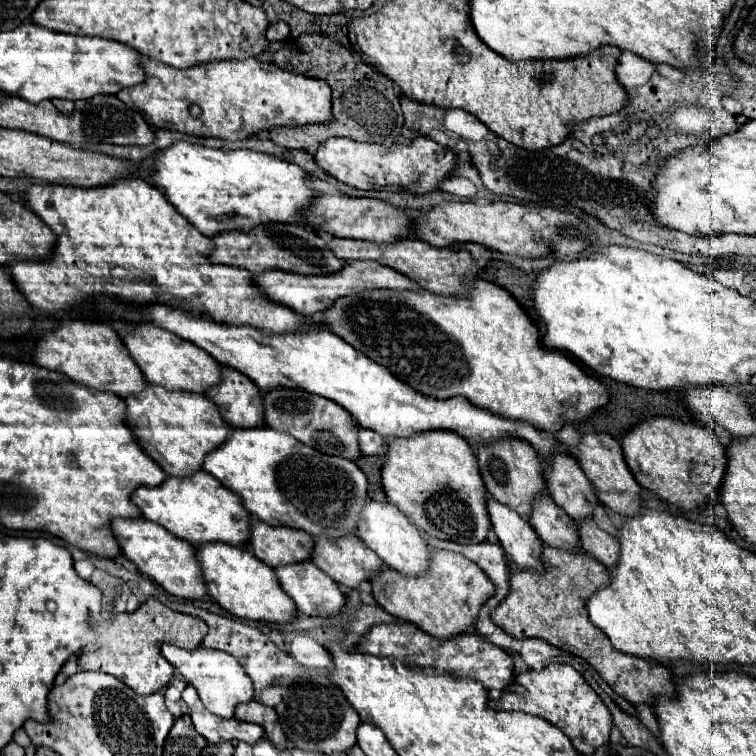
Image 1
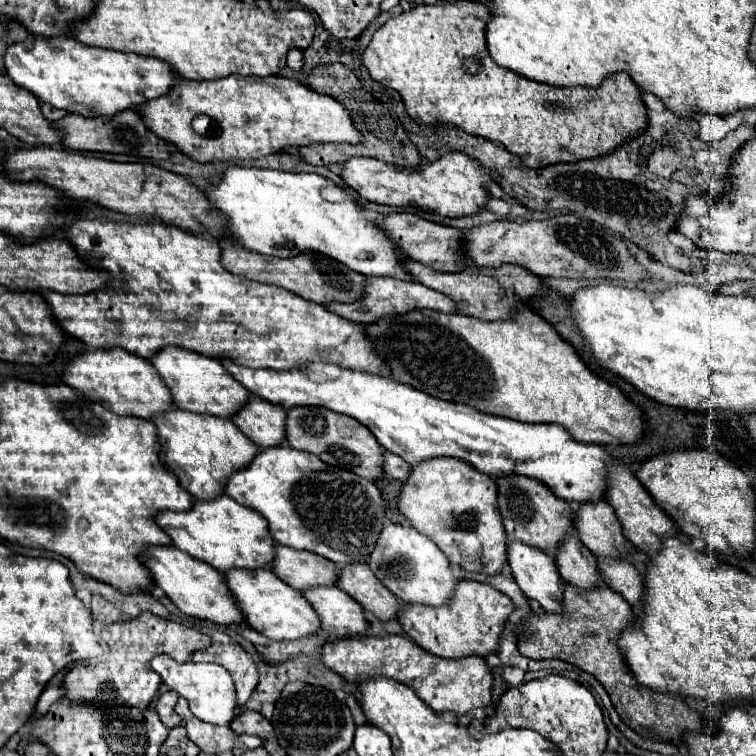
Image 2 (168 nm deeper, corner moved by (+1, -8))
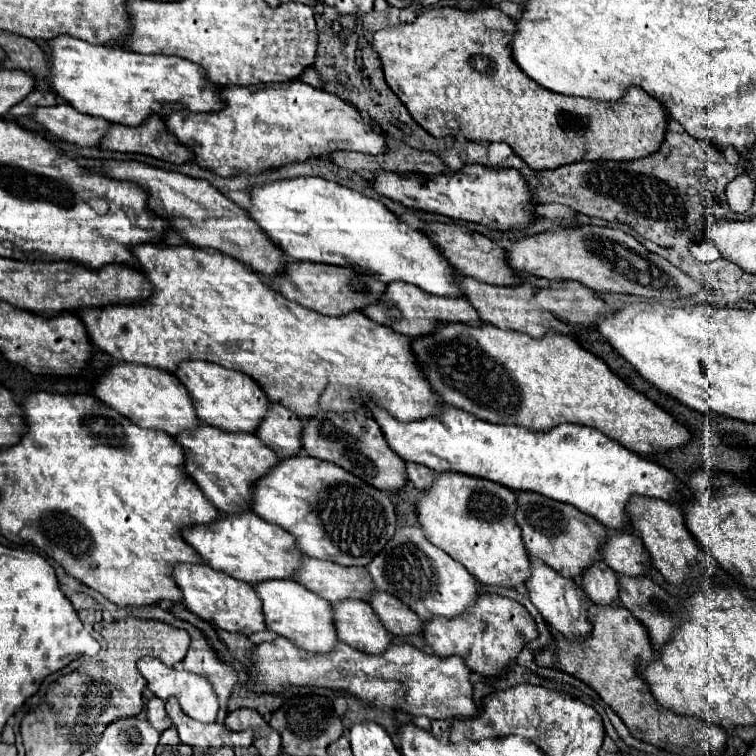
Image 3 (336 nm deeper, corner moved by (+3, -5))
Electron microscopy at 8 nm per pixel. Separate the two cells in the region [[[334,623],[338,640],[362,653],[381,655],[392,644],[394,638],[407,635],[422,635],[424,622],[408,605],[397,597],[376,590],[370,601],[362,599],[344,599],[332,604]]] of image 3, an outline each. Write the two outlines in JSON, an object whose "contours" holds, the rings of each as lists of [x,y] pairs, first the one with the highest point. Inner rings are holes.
{"contours":[[[[376,590],[375,596],[368,603],[393,638],[422,635],[424,622],[397,597]]],[[[344,599],[332,604],[338,640],[362,653],[381,655],[394,638],[368,601]]]]}

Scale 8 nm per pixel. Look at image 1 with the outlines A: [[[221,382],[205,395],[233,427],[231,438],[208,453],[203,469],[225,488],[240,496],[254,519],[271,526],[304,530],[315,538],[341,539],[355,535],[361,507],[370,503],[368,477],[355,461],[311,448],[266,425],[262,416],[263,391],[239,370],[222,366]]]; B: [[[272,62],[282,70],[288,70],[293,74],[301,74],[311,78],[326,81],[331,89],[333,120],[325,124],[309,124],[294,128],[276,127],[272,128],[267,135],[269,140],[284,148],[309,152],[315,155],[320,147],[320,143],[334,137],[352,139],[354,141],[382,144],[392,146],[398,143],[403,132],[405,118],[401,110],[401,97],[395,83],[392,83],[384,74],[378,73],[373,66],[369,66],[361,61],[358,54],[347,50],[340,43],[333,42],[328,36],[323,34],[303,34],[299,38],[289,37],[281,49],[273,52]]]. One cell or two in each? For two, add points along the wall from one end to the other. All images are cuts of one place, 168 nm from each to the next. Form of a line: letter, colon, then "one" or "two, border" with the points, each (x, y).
A: two, border (265, 425), (249, 428), (233, 428)
B: one

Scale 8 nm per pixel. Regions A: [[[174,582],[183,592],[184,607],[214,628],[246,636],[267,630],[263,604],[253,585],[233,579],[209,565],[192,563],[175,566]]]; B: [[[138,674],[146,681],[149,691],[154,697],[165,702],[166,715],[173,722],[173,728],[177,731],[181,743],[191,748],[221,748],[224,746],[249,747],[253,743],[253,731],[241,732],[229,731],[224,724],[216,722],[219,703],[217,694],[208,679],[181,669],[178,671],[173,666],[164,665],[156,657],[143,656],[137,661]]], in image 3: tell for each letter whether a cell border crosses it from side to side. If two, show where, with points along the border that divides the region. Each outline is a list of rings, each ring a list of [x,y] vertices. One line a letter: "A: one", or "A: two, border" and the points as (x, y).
A: one
B: two, border (165, 702), (169, 697), (174, 697), (180, 708), (190, 718), (205, 723), (215, 722)

